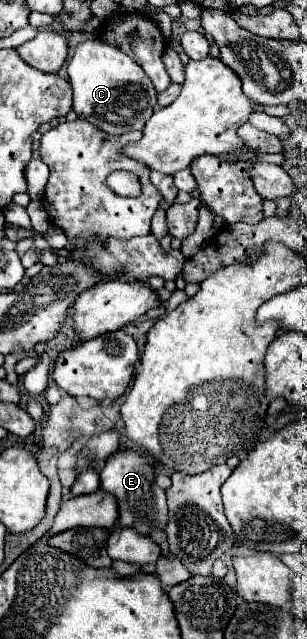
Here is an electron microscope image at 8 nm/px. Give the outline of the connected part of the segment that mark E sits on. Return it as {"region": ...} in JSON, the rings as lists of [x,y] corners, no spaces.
{"region":[[[117,450],[105,460],[101,470],[101,488],[117,498],[119,504],[119,522],[117,526],[133,528],[147,536],[153,528],[163,530],[167,524],[167,504],[165,504],[165,490],[161,490],[155,482],[153,466],[135,450]]]}

